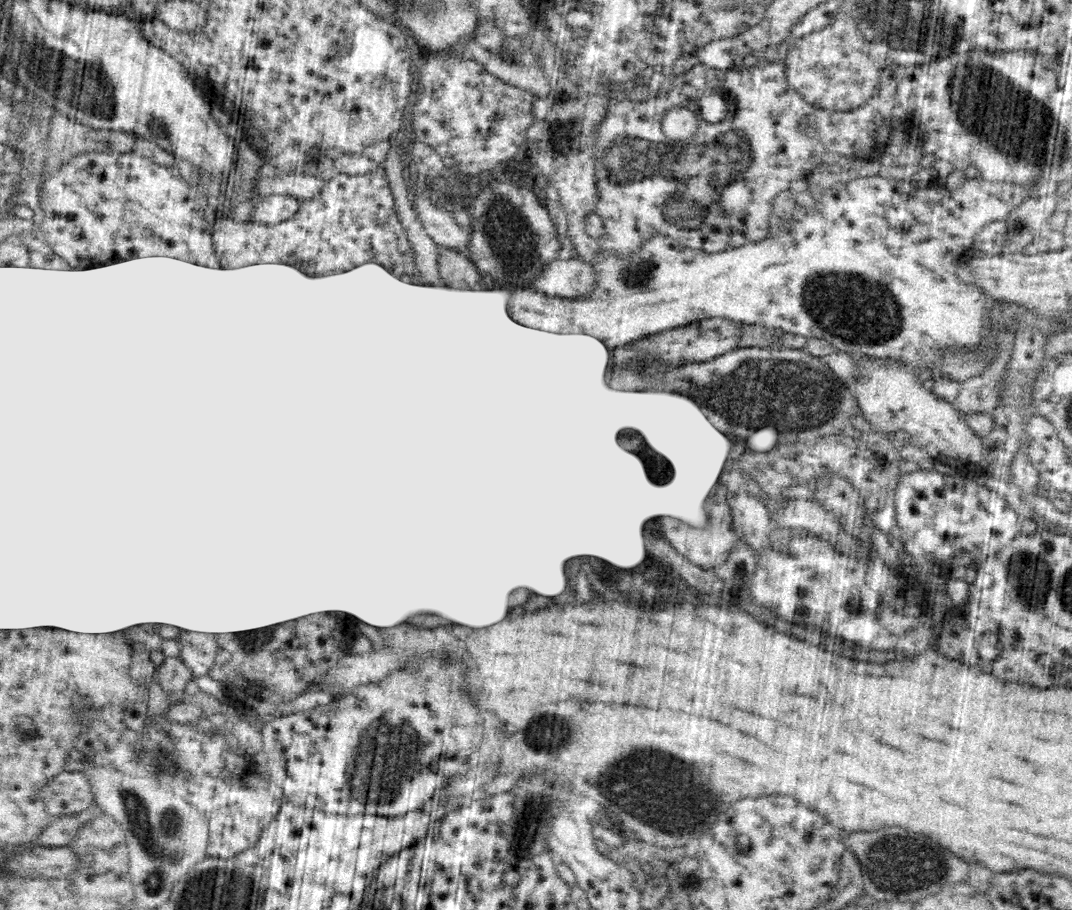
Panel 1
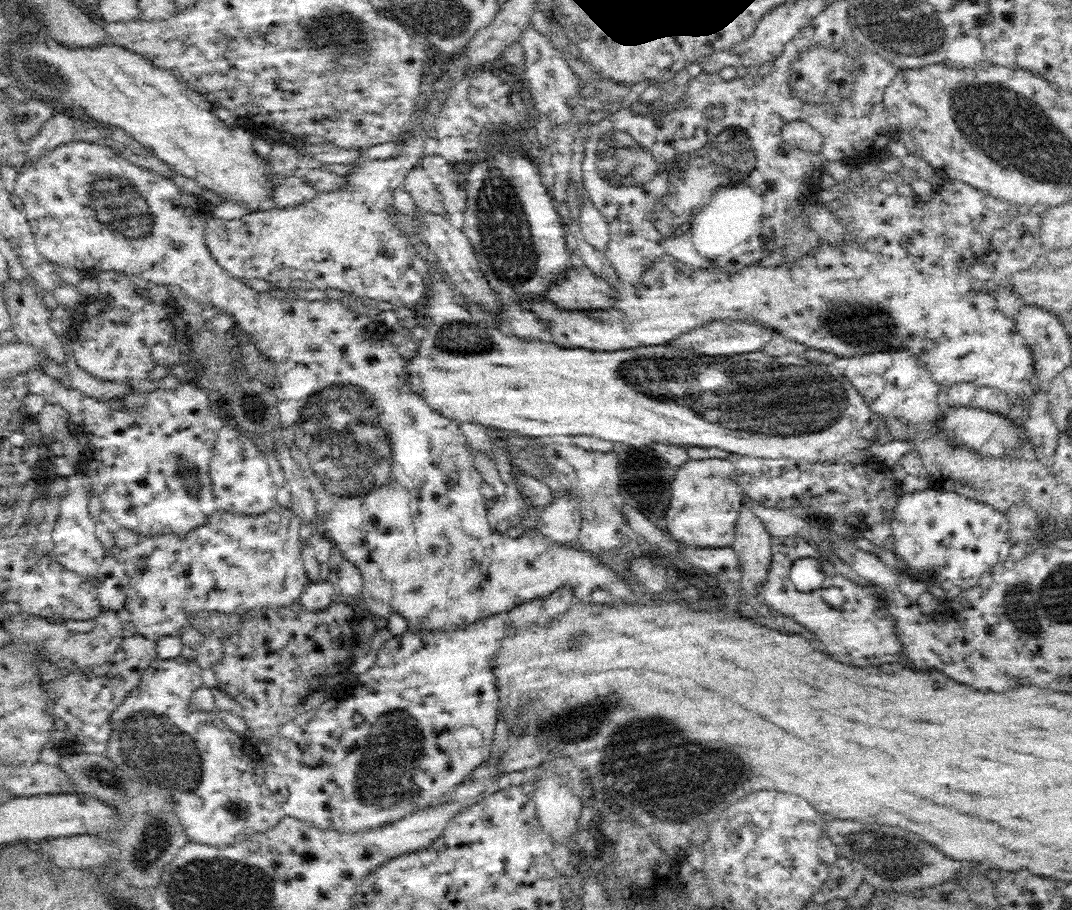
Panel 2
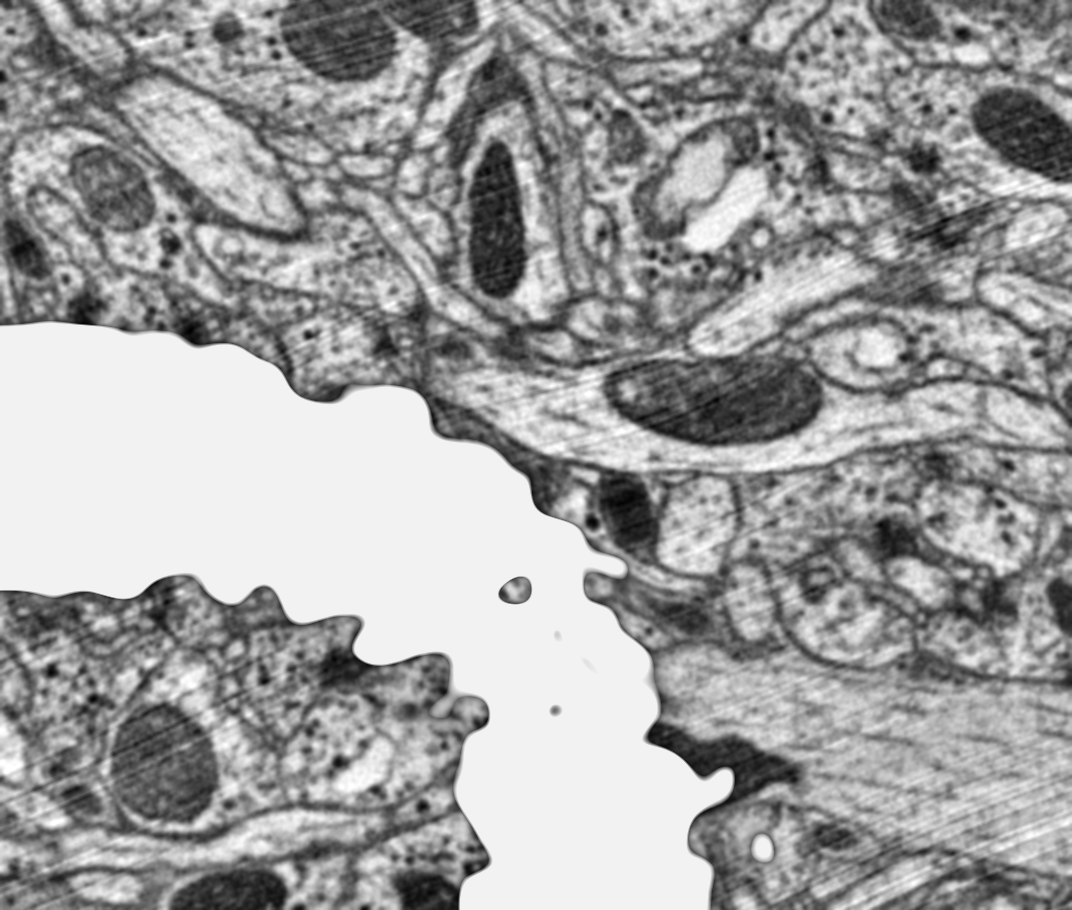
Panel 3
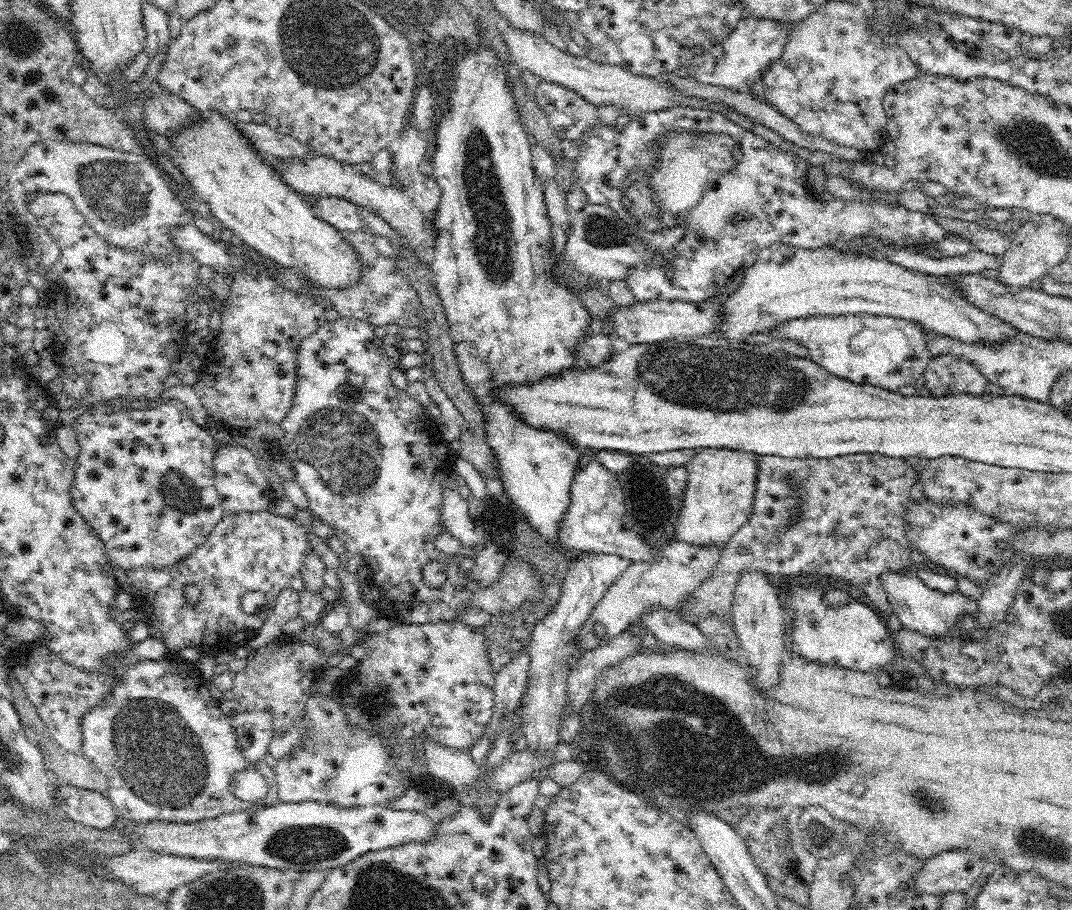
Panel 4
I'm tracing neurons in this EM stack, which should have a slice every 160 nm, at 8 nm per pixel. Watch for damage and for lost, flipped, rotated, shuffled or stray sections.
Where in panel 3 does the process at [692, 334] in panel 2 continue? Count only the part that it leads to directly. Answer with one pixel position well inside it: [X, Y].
[786, 281]

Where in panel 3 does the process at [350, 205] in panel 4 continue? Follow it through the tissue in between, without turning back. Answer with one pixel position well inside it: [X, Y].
[313, 194]

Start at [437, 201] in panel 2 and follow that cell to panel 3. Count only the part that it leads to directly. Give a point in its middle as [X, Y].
[414, 169]

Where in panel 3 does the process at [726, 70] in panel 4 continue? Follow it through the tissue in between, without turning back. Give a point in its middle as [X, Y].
[773, 32]

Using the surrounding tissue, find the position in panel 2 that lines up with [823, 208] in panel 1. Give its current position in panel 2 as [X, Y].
[826, 217]

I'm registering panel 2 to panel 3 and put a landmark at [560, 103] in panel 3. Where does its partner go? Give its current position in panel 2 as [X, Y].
[549, 113]

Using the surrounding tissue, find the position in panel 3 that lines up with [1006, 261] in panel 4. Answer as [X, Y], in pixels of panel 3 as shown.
[995, 249]

